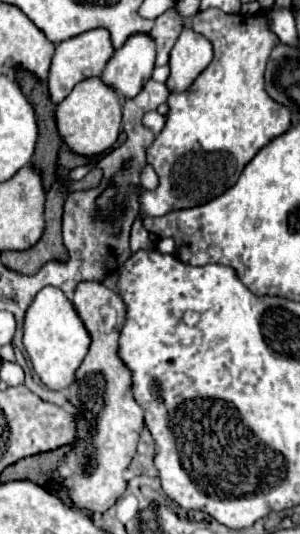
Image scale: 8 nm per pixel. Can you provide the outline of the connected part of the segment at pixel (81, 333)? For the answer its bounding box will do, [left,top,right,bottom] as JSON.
[22,286,90,390]

